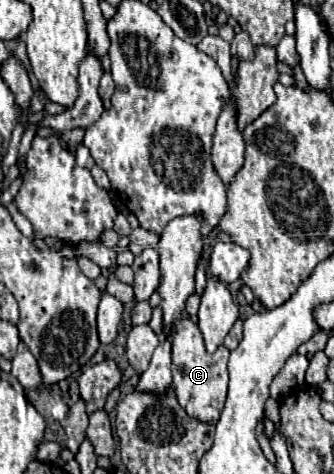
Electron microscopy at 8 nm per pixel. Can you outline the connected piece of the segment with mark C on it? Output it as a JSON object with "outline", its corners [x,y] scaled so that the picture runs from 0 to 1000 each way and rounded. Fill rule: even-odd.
{"outline":[[[551,658],[527,684],[527,700],[515,709],[515,814],[539,857],[557,865],[569,882],[587,882],[611,895],[647,895],[677,844],[683,819],[683,738],[659,730],[641,747],[623,747],[611,734],[599,692],[569,679]]]}

